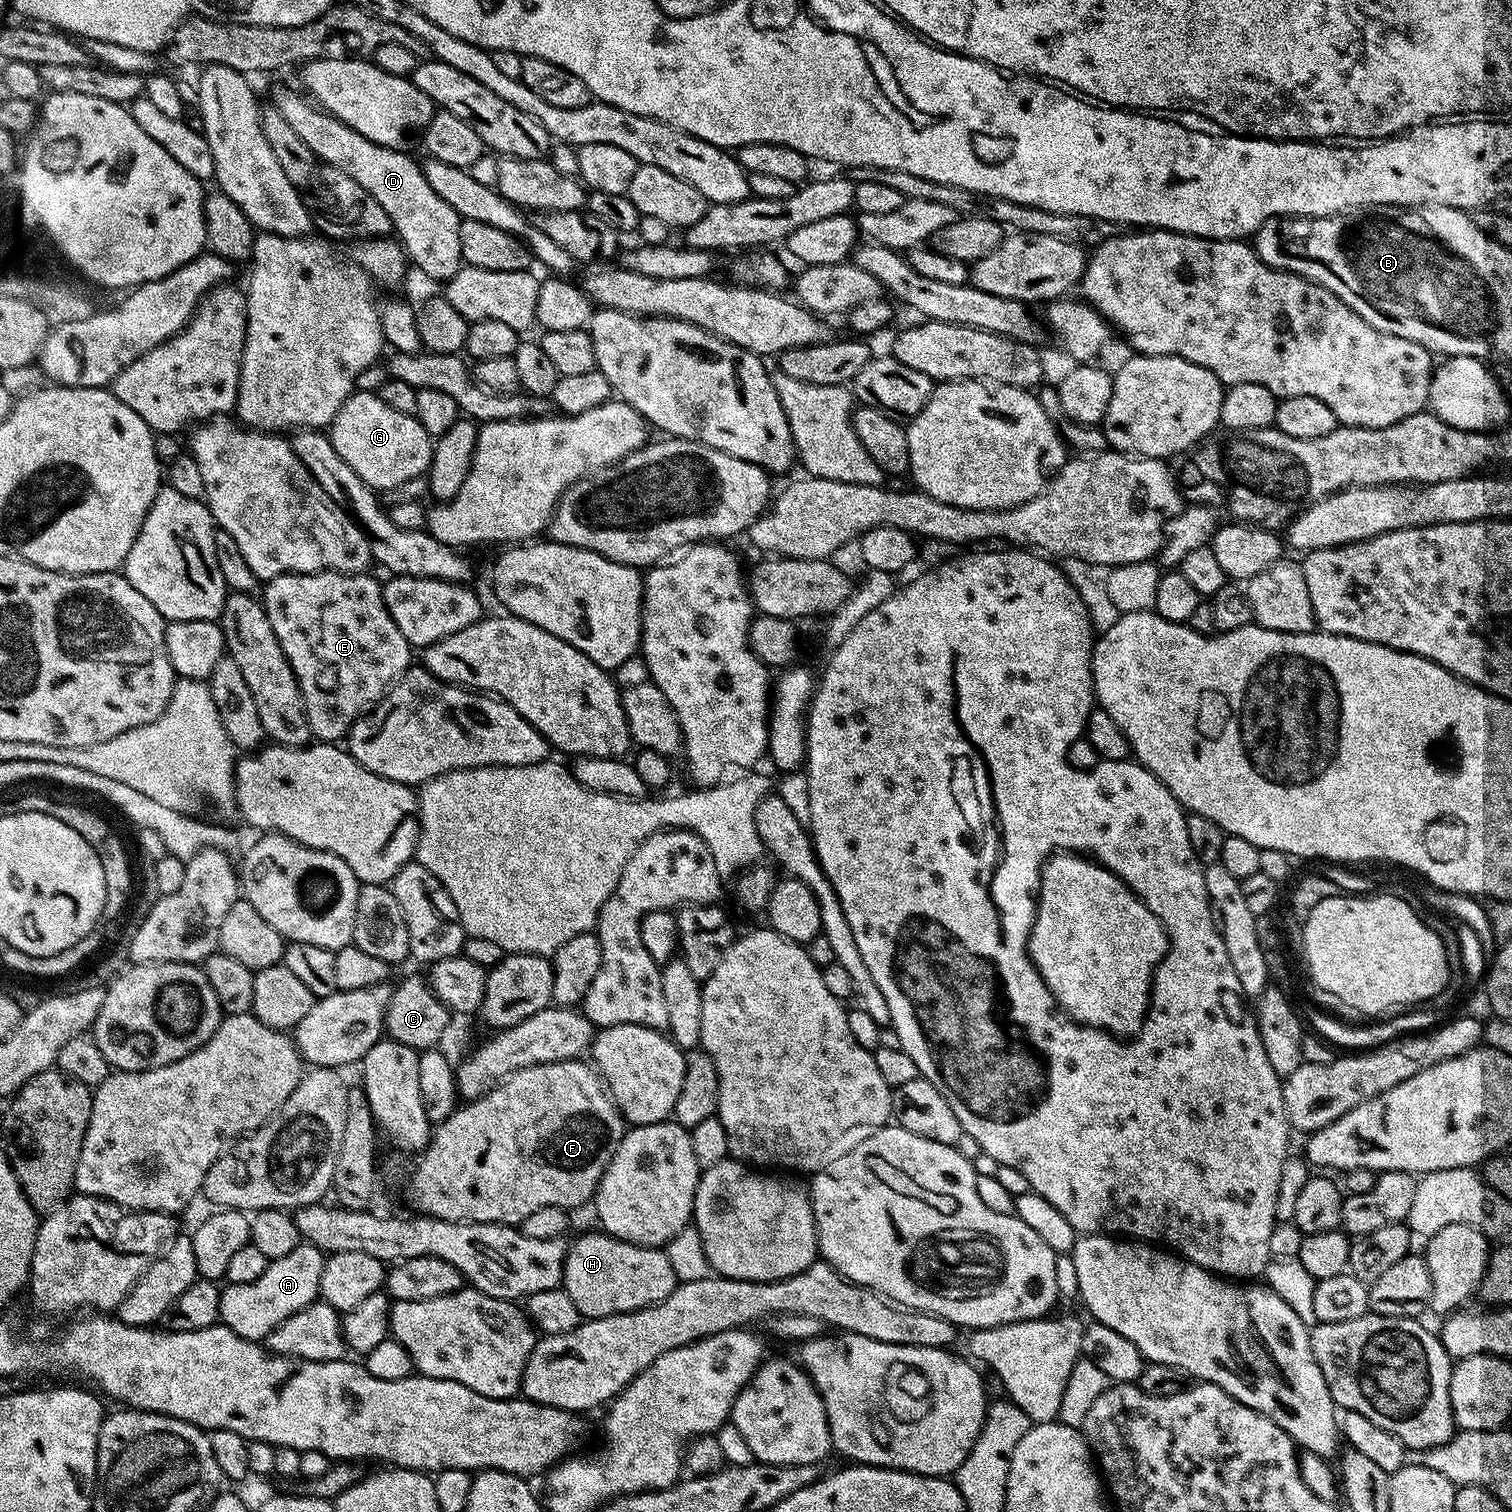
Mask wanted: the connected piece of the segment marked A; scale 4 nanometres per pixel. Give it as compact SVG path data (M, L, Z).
M302 1242L286 1258L269 1263L266 1274L249 1284L228 1284L220 1294L219 1323L244 1340L267 1341L268 1335L286 1318L301 1312L320 1294L320 1278L324 1269L325 1253L313 1244Z

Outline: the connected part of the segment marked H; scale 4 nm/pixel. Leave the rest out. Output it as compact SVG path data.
M603 1231L588 1232L568 1244L562 1288L573 1299L581 1317L597 1320L619 1312L636 1312L662 1302L677 1286L677 1278L660 1248L627 1244Z

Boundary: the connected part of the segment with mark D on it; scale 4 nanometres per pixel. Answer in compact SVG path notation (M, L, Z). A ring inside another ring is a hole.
M276 88L270 96L270 103L278 110L278 114L282 114L282 118L286 118L288 125L298 133L298 138L302 138L302 142L306 142L306 146L310 146L317 161L333 164L338 170L350 174L350 178L354 178L354 182L358 182L358 186L365 188L370 194L370 198L374 198L374 202L378 202L378 206L382 206L382 210L386 210L386 218L390 218L395 239L403 248L411 267L413 264L422 275L429 276L432 280L440 280L439 282L447 282L450 278L454 278L454 274L458 274L458 270L464 264L462 242L458 239L462 218L456 213L454 206L450 206L450 202L446 202L444 199L438 198L438 194L434 194L434 190L426 182L421 165L415 164L407 156L407 151L399 148L387 148L370 142L370 138L362 138L362 134L358 134L358 130L350 130L350 126L346 126L341 120L325 112L323 108L310 102L309 97L303 91L295 92L292 88Z

